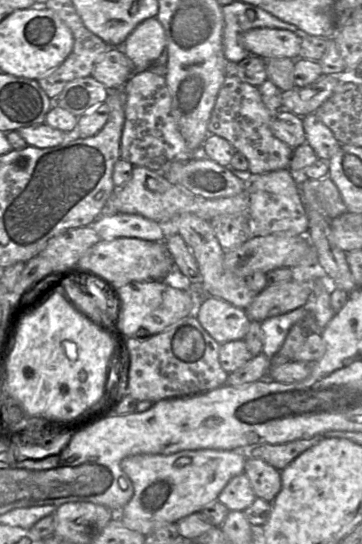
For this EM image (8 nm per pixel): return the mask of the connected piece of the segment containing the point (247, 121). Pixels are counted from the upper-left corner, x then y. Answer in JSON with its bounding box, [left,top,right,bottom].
[208,76,294,174]

